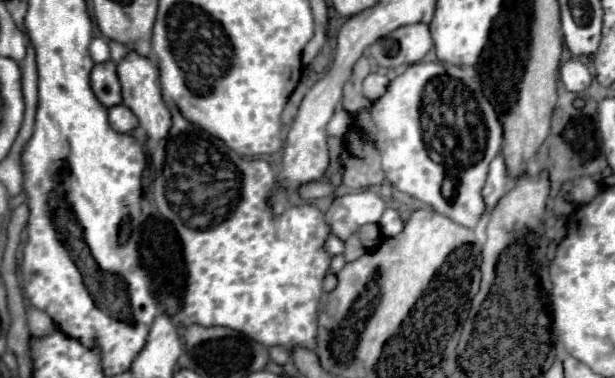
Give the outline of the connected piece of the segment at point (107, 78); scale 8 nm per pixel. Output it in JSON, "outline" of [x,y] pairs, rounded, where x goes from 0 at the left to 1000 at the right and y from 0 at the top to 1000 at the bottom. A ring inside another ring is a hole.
{"outline":[[[182,159],[156,169],[153,185],[150,185],[150,201],[146,201],[146,217],[150,217],[150,238],[153,238],[156,259],[172,286],[192,280],[198,270],[195,217],[192,217],[192,201],[189,201],[189,169]]]}

